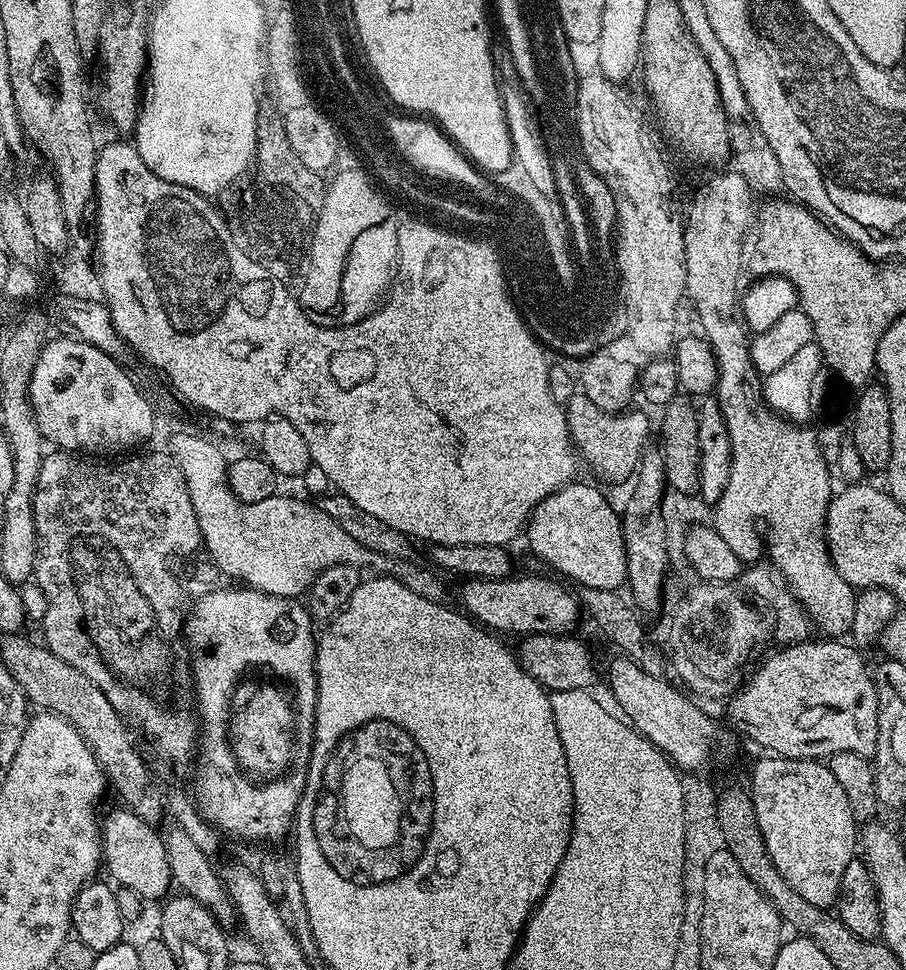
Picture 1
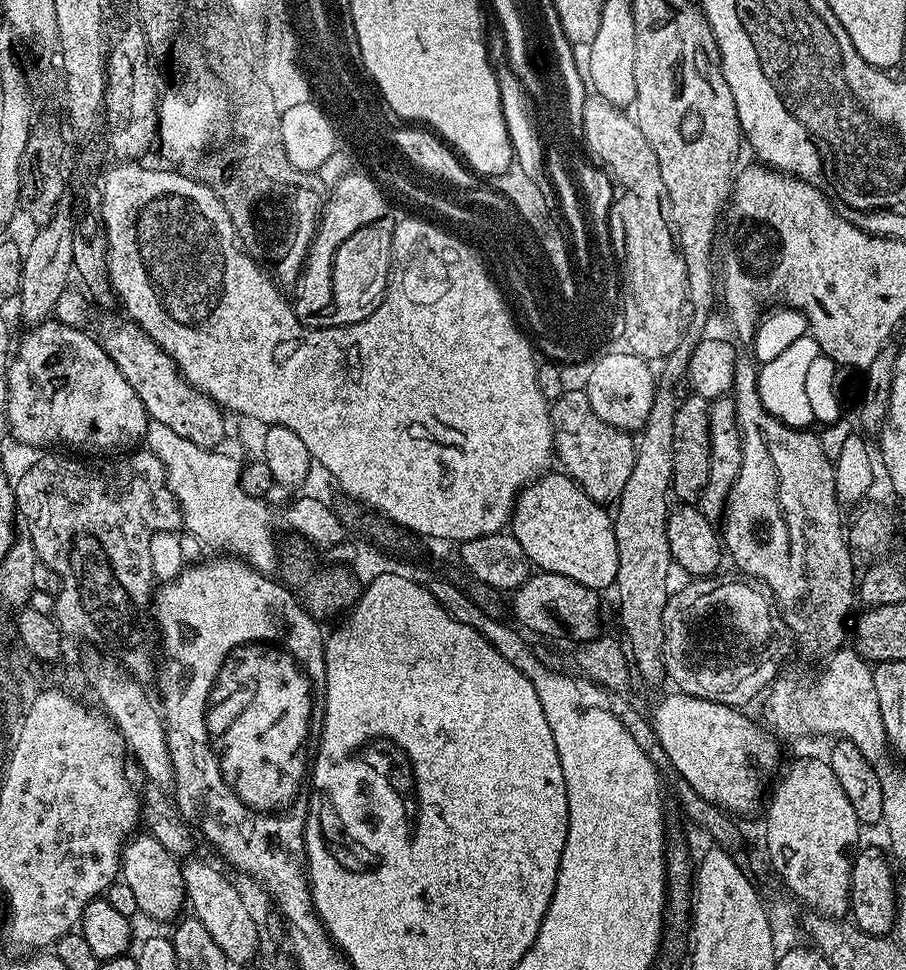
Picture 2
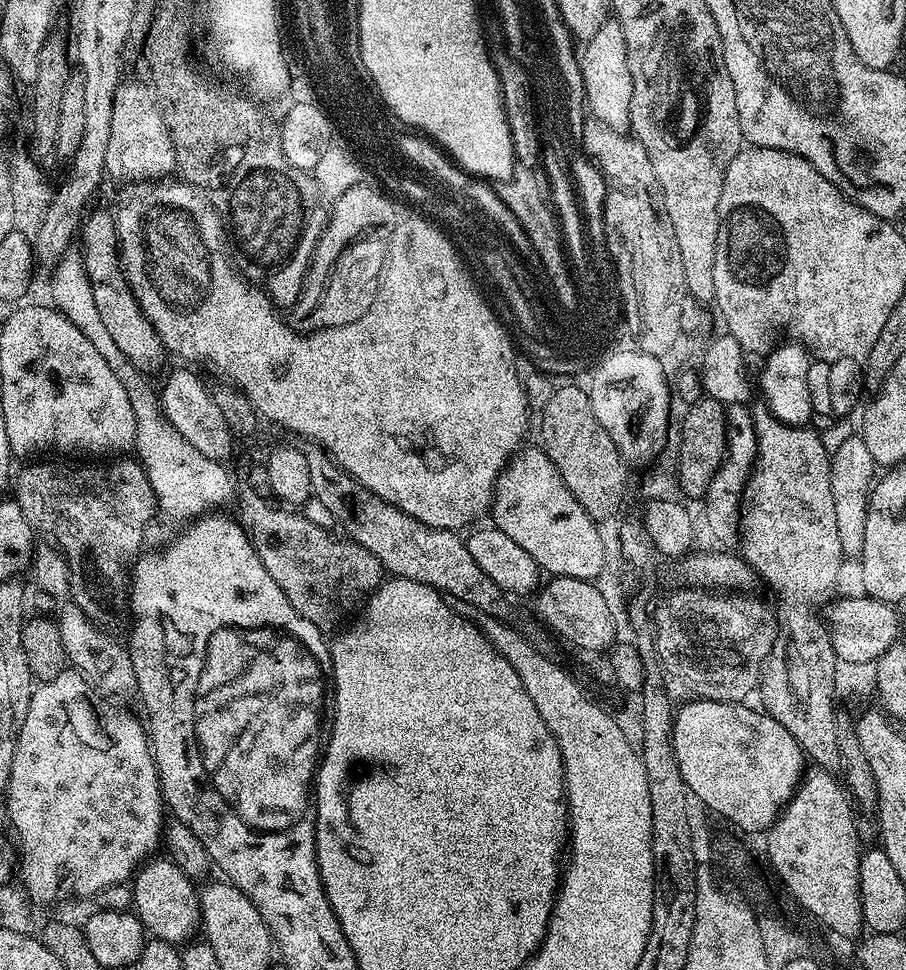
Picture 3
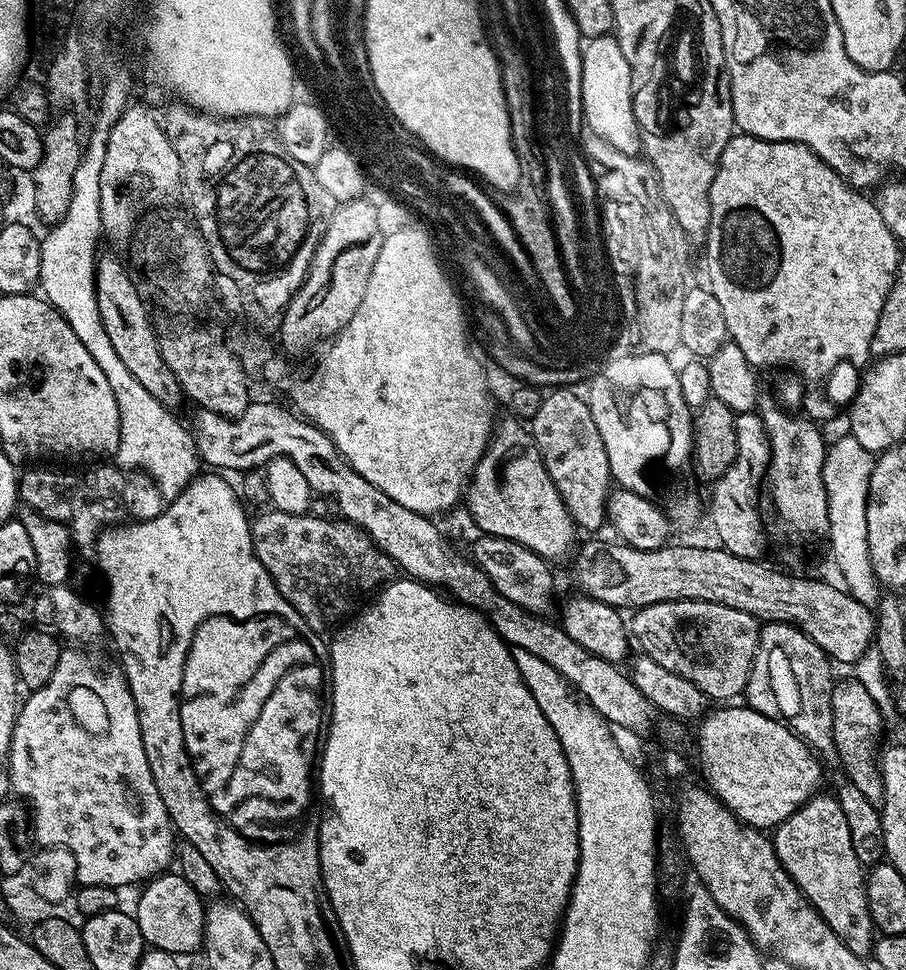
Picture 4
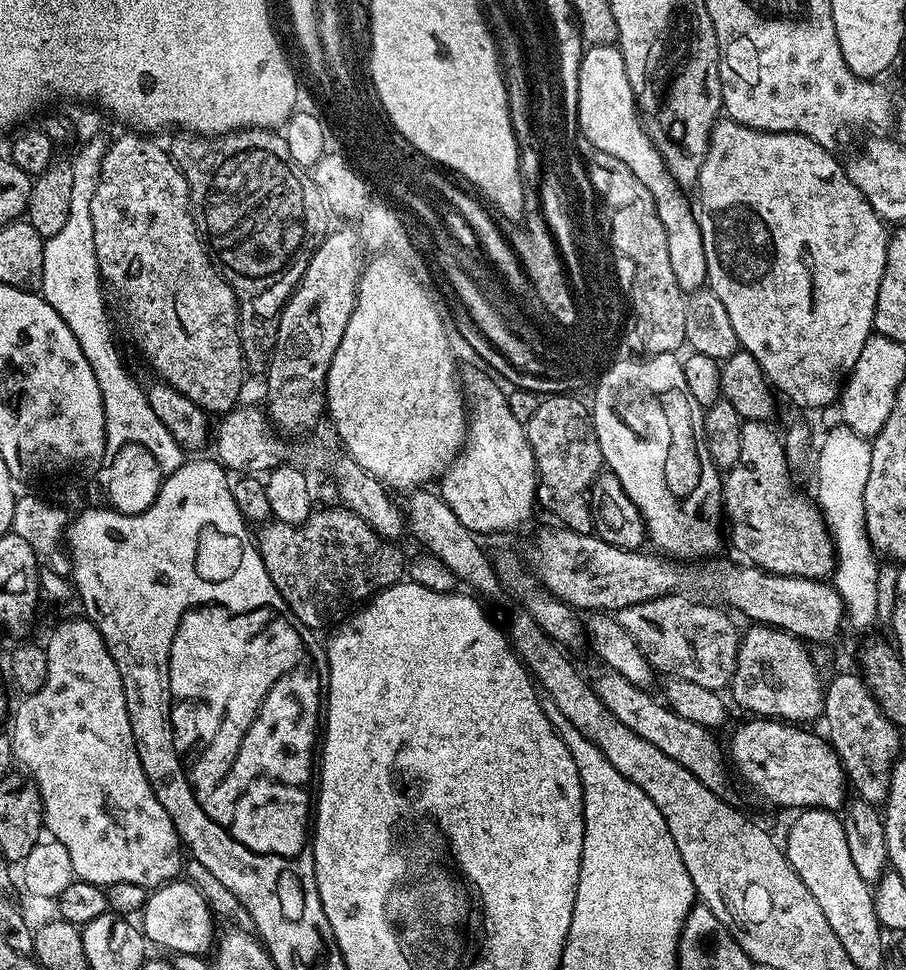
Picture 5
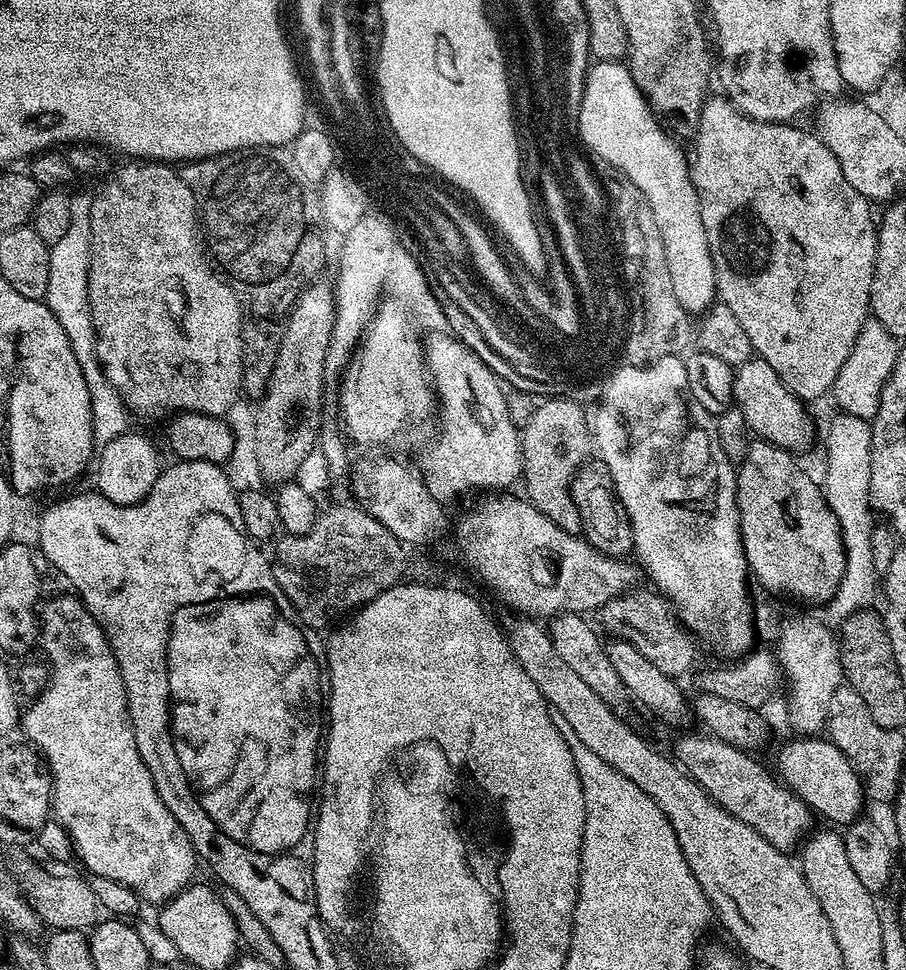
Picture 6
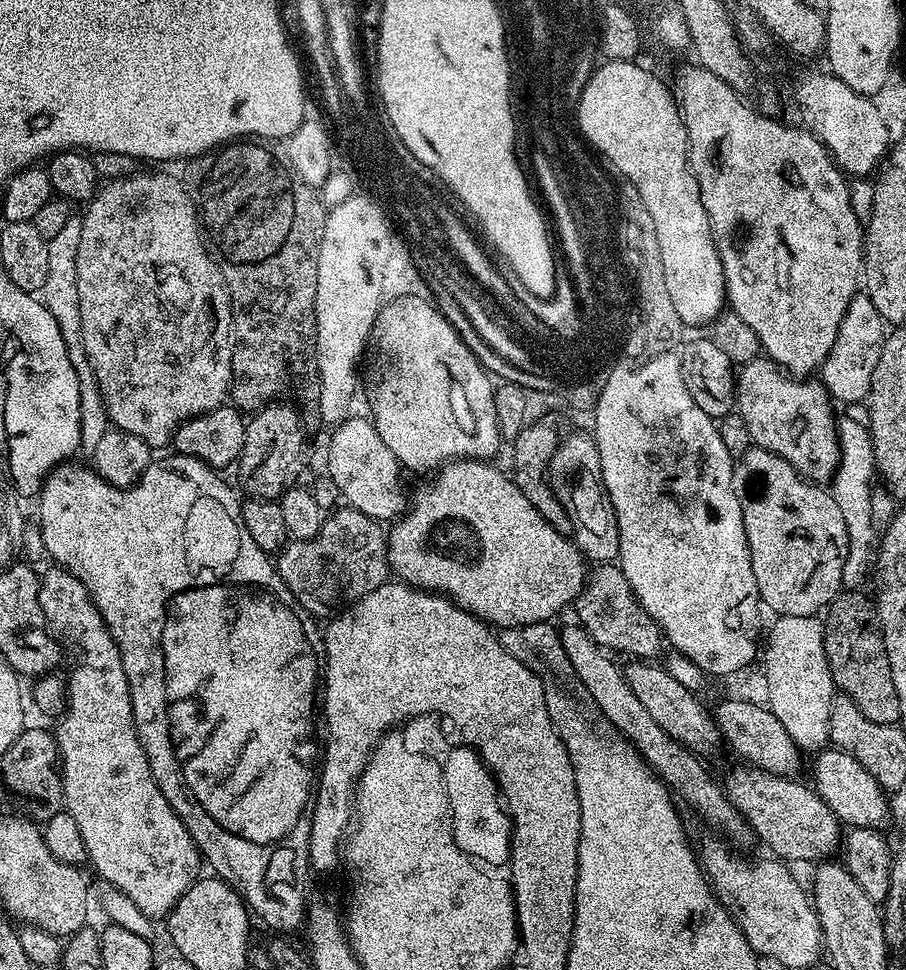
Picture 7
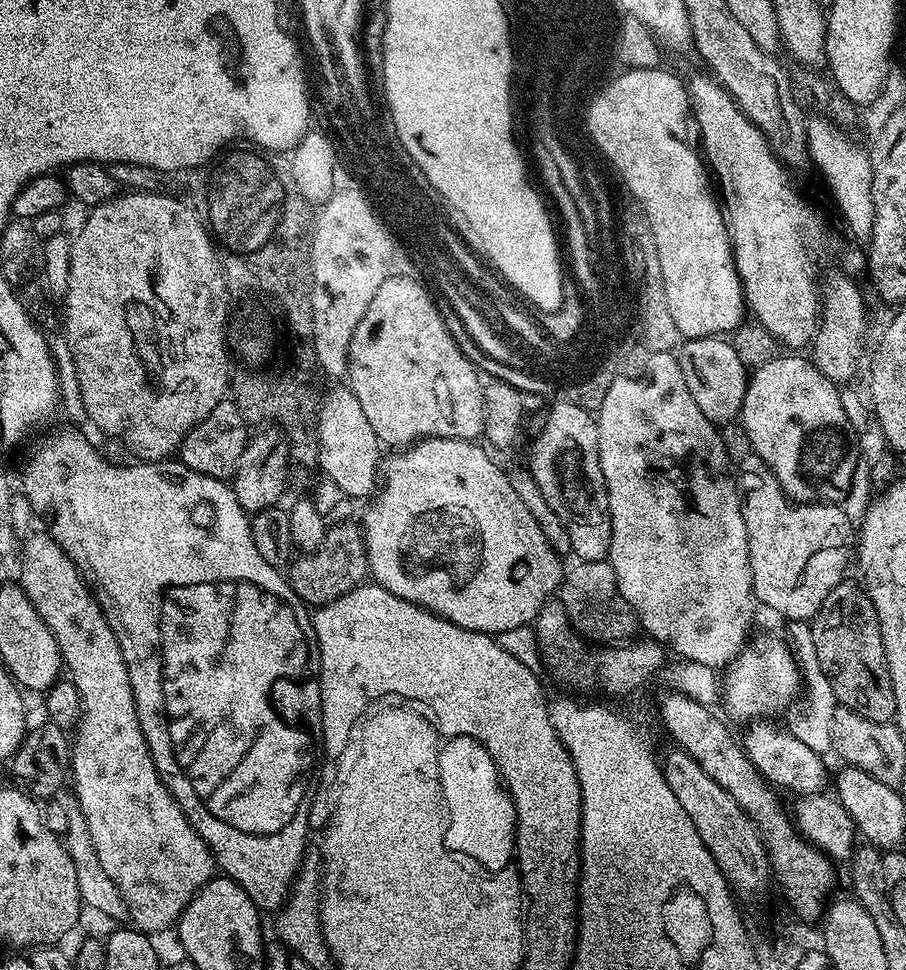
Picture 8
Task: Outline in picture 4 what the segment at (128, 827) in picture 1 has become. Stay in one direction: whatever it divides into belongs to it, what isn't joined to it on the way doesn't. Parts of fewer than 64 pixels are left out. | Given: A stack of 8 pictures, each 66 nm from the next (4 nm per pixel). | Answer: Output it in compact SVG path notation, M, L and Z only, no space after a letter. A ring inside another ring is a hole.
M169 870L152 877L139 892L134 915L138 922L138 930L142 930L145 945L173 954L192 952L195 948L197 951L203 945L206 904L183 877Z

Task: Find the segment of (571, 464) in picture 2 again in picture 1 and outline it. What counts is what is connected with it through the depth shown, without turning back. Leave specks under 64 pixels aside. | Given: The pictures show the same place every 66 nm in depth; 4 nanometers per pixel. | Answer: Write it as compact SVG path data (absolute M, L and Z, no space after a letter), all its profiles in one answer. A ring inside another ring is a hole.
M583 394L571 396L566 405L568 429L579 459L612 484L620 484L640 467L641 456L649 447L648 416L644 412L603 412Z

